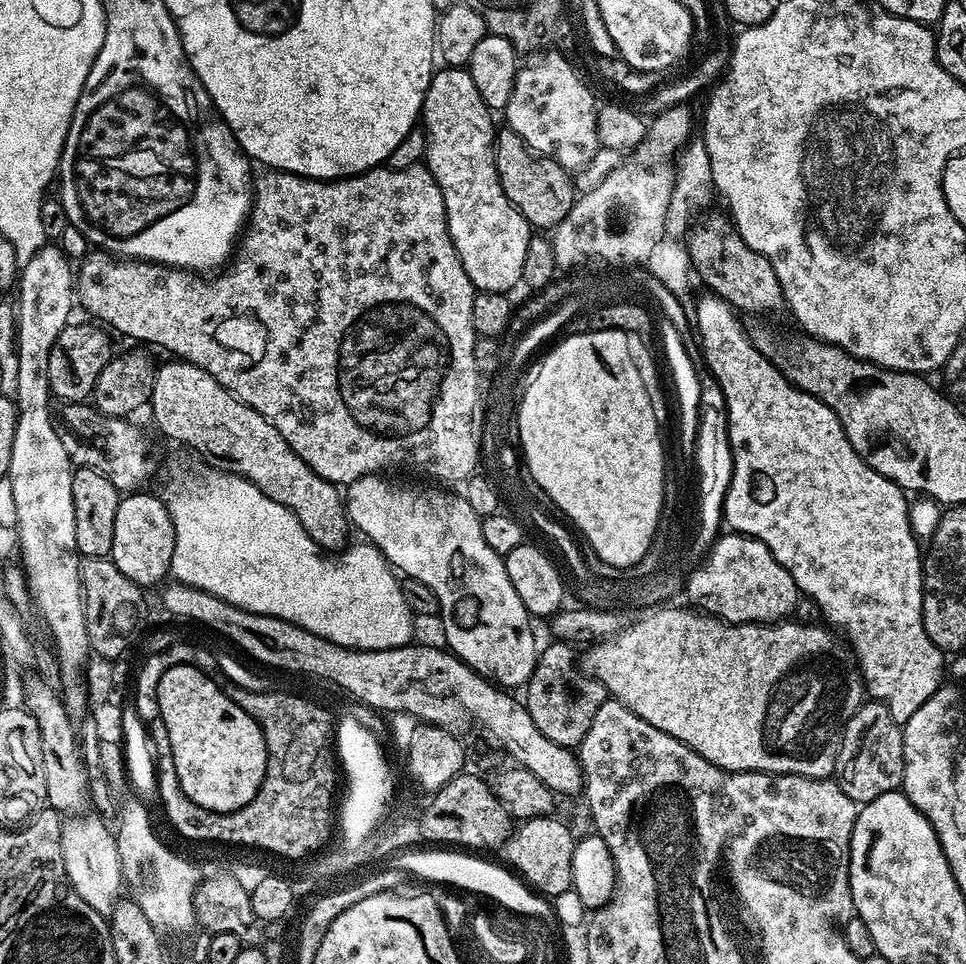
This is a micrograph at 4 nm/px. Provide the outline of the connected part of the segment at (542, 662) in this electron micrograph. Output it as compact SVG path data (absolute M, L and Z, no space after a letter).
M552 642L545 652L543 649L537 655L536 668L526 685L526 707L538 730L547 732L549 738L562 747L575 749L582 738L586 738L594 722L594 714L598 714L598 706L605 702L606 693L593 676L578 667L578 656L572 650L574 648L571 643Z

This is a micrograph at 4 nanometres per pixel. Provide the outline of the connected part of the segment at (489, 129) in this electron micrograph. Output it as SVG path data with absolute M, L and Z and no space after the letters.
M467 67L441 69L441 72L433 71L424 99L423 159L442 190L448 233L472 287L482 292L508 294L516 283L521 283L526 246L530 246L534 232L510 198L506 198L502 182L498 182L498 170L494 166L498 128L492 125L493 113L482 102L474 78L470 78Z

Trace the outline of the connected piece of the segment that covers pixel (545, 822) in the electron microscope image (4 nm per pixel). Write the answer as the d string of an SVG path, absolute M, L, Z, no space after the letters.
M556 814L535 816L523 821L503 846L513 873L519 874L525 884L545 898L555 898L572 891L572 863L577 837L556 817Z

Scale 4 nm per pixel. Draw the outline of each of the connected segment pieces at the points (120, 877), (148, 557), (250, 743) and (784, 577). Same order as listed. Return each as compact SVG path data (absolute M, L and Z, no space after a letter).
M96 814L69 815L61 823L60 841L62 862L70 886L74 886L78 898L82 898L86 906L94 906L98 914L107 917L116 909L122 898L123 892L120 891L125 891L126 883L113 829L104 824L107 823Z
M137 490L121 499L118 514L114 514L114 546L110 558L130 582L148 590L151 584L167 581L172 571L175 541L174 522L159 495Z
M179 664L158 682L154 704L160 707L158 718L165 723L173 747L174 767L182 790L199 806L218 812L236 811L246 806L259 793L267 770L267 746L258 722L242 706L222 694L219 683L192 664Z
M721 535L709 549L707 556L687 575L687 603L693 609L730 624L771 624L791 617L795 613L797 600L802 596L794 578L790 578L790 574L762 542L752 536L727 535Z

